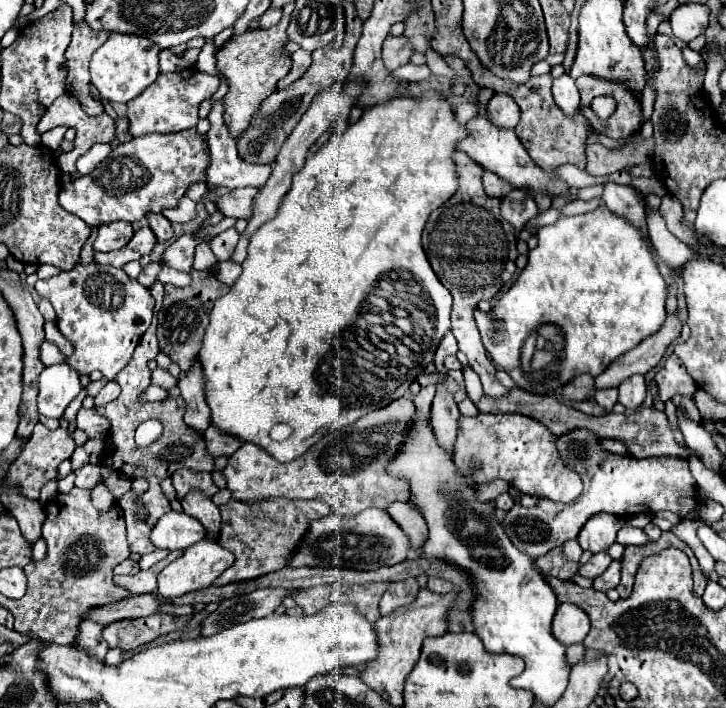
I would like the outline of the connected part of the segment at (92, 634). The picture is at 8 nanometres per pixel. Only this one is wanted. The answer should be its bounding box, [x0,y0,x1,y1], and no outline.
[76,619,108,659]

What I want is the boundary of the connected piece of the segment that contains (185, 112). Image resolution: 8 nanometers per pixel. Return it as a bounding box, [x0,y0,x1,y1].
[128,69,220,137]

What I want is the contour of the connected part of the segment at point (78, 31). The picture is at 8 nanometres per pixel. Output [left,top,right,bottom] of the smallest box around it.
[66,23,110,115]

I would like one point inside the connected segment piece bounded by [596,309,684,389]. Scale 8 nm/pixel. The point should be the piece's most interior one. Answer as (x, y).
(642, 359)

